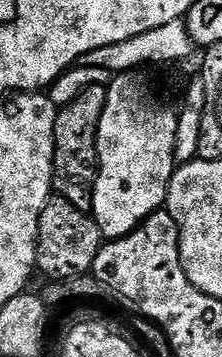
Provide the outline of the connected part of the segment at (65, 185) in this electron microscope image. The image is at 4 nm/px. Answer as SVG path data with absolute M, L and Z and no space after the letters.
M89 86L73 98L73 102L62 105L55 114L55 179L54 191L58 199L68 200L77 210L91 212L91 195L95 192L95 177L99 170L99 155L97 154L97 134L101 126L101 114L105 110L107 89L104 86Z

